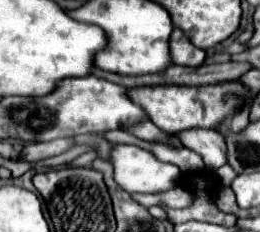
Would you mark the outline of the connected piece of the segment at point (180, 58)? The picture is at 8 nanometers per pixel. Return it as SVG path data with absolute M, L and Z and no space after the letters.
M173 29L171 37L169 37L169 53L171 53L171 61L177 65L199 67L205 61L205 51L189 45L189 41L181 33L181 29Z

